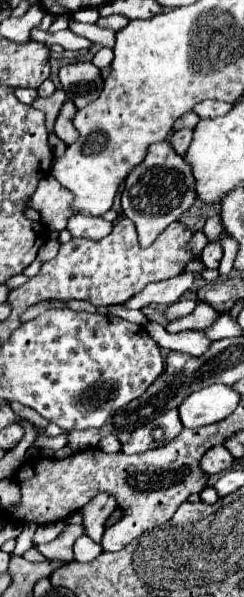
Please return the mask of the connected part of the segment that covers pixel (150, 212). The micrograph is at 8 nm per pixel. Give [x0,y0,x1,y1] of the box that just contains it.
[122,140,196,248]

